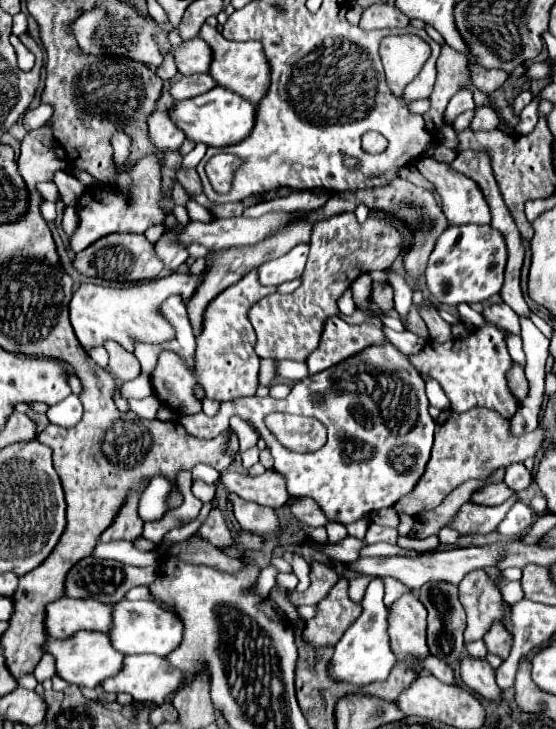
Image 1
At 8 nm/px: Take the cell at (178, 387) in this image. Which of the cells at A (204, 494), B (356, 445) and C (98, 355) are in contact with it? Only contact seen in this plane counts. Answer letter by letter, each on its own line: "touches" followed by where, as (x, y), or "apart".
A: apart
B: touches (189, 413)
C: apart

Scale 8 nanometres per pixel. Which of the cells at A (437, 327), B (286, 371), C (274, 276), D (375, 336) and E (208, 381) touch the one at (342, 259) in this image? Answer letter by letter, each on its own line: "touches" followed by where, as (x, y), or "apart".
A: apart
B: touches (290, 359)
C: touches (306, 260)
D: touches (320, 336)
E: touches (252, 325)

